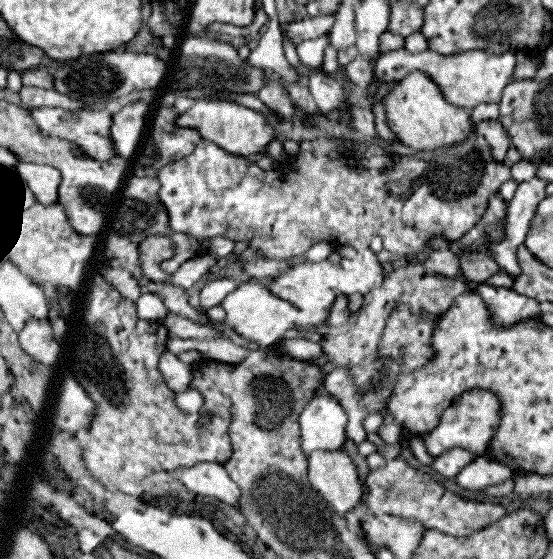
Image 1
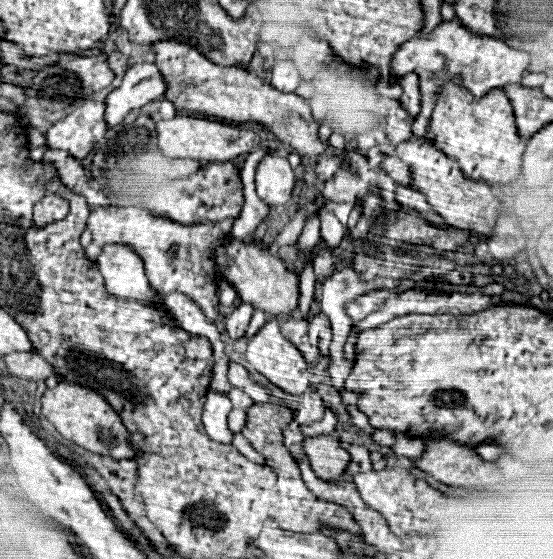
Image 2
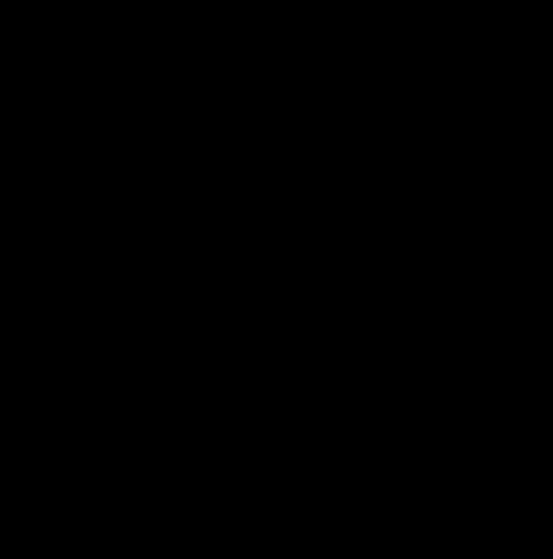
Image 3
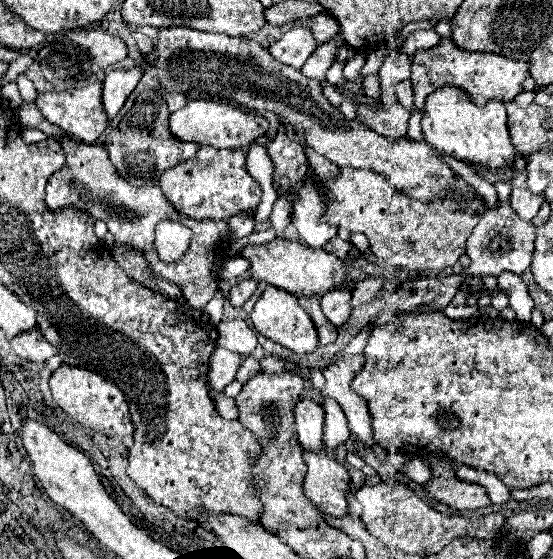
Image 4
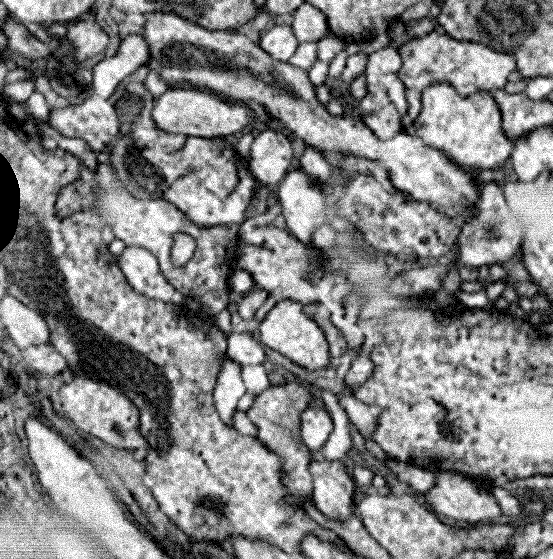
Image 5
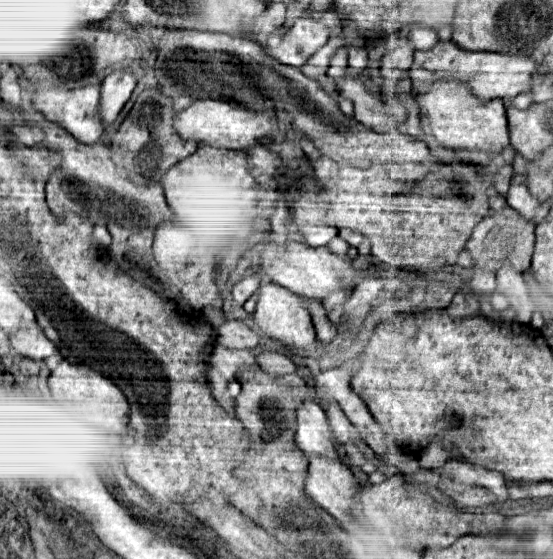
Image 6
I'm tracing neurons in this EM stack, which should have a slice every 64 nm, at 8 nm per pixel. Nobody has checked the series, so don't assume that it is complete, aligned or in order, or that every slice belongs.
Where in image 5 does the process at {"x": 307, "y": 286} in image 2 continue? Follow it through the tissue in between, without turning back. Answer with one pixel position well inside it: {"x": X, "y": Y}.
{"x": 303, "y": 204}

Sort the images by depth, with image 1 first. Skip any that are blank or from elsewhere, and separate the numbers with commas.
1, 6, 4, 5, 2

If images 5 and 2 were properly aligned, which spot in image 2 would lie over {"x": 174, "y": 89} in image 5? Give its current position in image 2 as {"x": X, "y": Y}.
{"x": 185, "y": 117}

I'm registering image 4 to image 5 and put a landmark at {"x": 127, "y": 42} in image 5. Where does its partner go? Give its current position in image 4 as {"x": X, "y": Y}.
{"x": 137, "y": 52}

